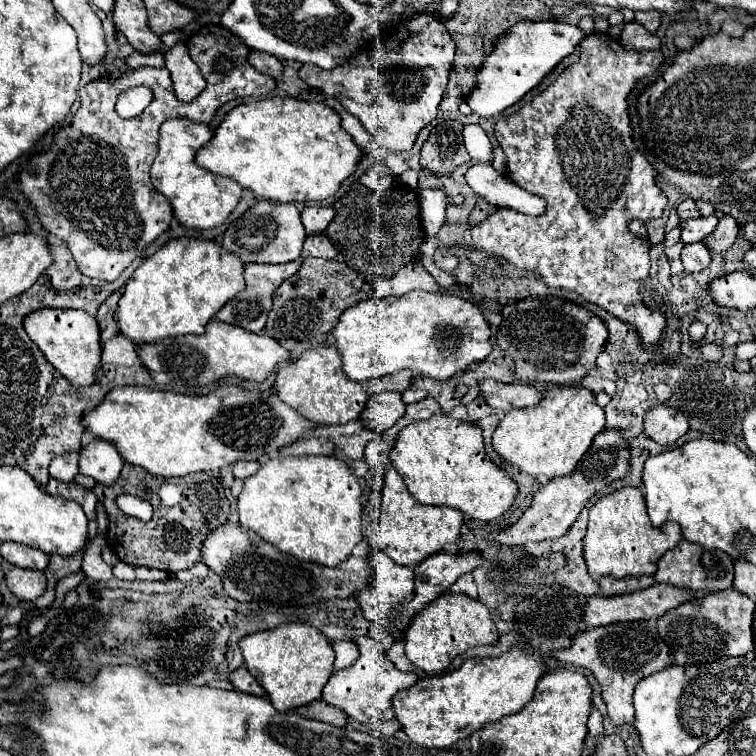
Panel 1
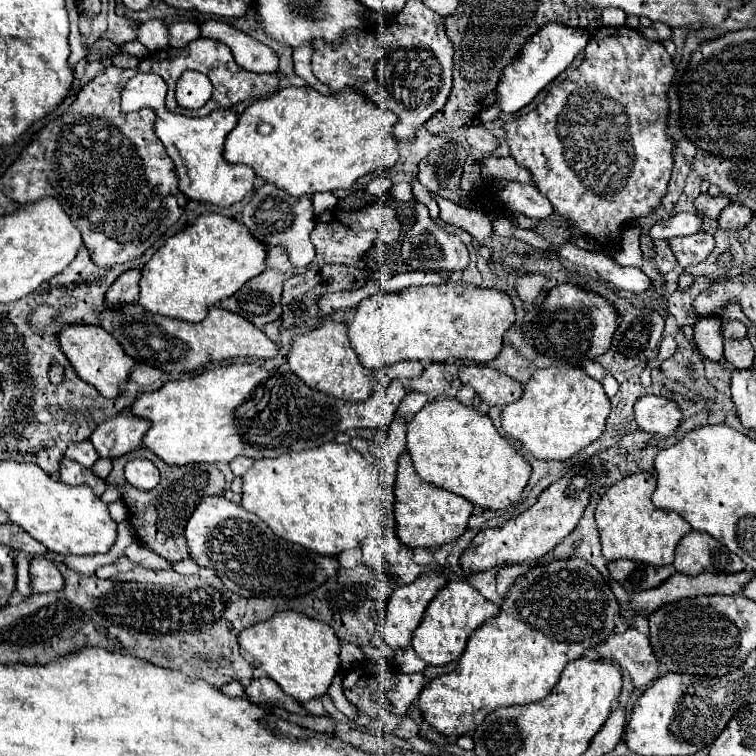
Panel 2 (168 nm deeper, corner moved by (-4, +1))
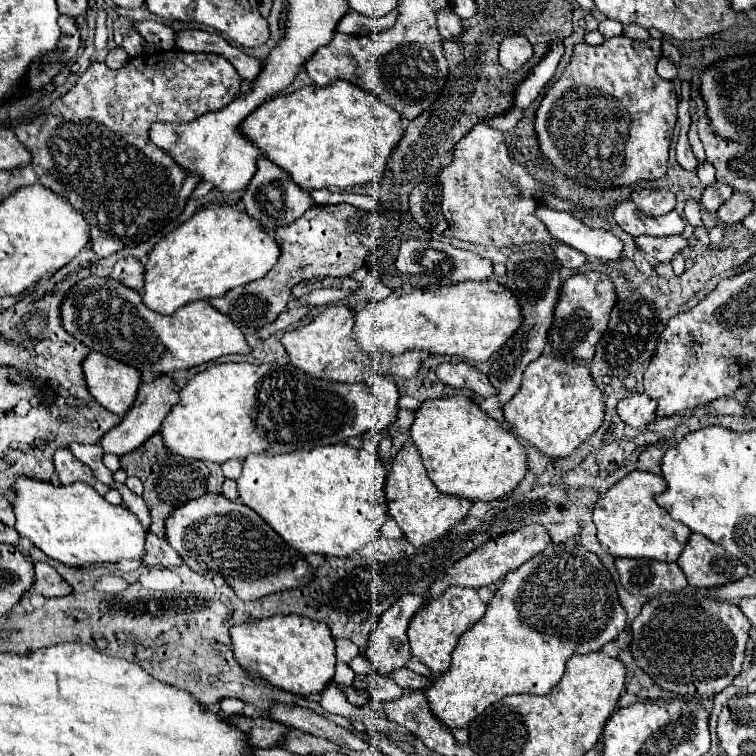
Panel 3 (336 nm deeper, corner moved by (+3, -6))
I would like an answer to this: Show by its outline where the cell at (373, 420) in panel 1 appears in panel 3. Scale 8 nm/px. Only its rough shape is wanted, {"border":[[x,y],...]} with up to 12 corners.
{"border":[[210,365],[160,433],[174,453],[242,461],[396,421],[380,377]]}

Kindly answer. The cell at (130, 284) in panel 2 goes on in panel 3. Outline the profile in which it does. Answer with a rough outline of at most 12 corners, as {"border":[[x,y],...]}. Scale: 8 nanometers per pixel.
{"border":[[130,255],[114,265],[110,277],[144,289],[144,265]]}

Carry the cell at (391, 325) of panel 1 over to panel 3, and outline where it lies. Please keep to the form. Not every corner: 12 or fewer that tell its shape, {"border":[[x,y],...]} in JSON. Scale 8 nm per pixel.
{"border":[[496,279],[396,289],[354,323],[364,353],[488,361],[522,325]]}

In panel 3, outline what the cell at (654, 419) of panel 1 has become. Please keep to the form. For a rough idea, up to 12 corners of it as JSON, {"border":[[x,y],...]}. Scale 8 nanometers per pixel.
{"border":[[630,393],[616,405],[620,419],[644,427],[656,419],[656,401]]}

